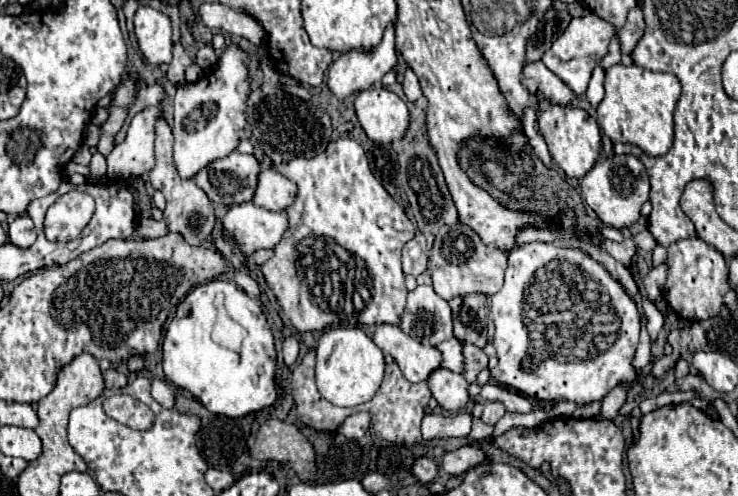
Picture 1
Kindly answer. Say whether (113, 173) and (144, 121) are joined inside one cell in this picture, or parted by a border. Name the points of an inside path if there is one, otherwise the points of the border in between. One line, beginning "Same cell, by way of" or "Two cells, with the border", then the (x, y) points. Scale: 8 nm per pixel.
Same cell, by way of (134, 146)

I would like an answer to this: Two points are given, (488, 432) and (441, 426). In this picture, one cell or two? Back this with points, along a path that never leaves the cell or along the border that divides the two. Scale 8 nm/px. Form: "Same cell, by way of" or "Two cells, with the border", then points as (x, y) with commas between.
Two cells, with the border (469, 436), (470, 431), (472, 430), (473, 418)

